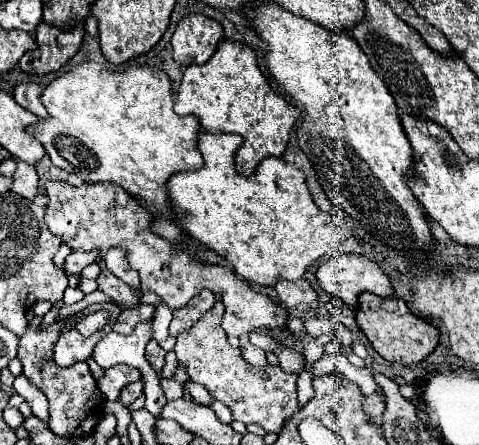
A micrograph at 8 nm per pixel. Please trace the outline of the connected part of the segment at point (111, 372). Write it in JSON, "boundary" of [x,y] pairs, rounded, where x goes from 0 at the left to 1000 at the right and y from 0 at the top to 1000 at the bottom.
{"boundary":[[[236,822],[228,831],[219,831],[219,845],[203,858],[207,876],[215,885],[219,899],[244,899],[253,876],[273,863],[294,854],[294,836],[286,827],[269,827],[269,822]]]}

